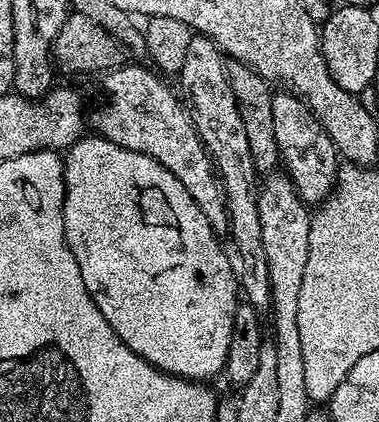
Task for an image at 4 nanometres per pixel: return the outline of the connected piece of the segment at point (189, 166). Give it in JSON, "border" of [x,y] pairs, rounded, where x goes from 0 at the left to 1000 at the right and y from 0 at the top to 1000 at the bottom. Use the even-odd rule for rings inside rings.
{"border":[[[367,149],[346,152],[356,154],[327,152],[311,164],[296,164],[269,185],[282,242],[243,277],[237,270],[237,303],[243,296],[251,303],[243,308],[282,334],[372,367],[393,367],[393,377],[425,386],[435,405],[456,405],[456,415],[478,424],[478,443],[488,443],[488,453],[509,462],[509,481],[530,491],[530,509],[551,519],[559,547],[570,557],[596,555],[602,517],[591,450],[485,242],[467,227],[462,211],[451,213],[430,194],[438,190],[417,171],[396,161],[375,164],[367,156],[375,152]]]}

